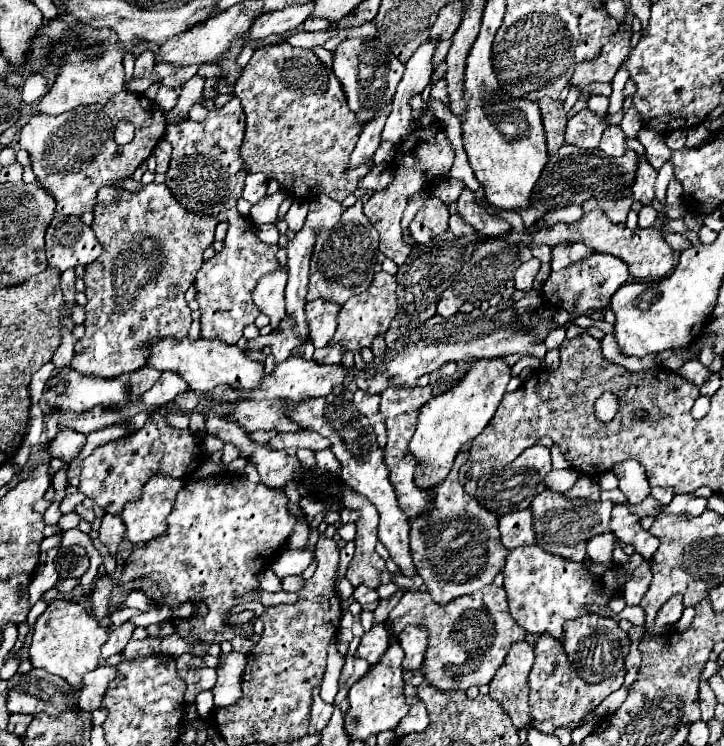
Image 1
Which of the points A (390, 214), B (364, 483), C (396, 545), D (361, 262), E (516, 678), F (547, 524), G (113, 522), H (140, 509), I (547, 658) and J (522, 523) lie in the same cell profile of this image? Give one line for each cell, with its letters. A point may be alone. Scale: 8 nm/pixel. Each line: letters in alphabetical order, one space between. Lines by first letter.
A
B C
D
E
F
G
H
I
J

